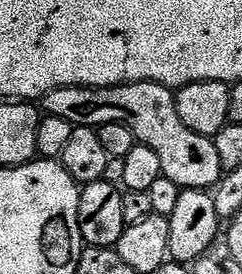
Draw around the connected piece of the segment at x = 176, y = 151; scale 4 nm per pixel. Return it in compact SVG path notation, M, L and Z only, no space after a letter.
M131 80L126 83L115 84L112 88L94 88L94 86L85 88L58 88L43 96L41 107L44 109L42 111L53 118L67 119L77 128L93 128L98 130L103 124L121 122L121 126L129 126L129 130L133 130L138 143L149 146L149 150L157 153L157 159L161 162L163 179L173 182L180 190L189 188L214 189L215 185L219 183L224 175L221 157L217 154L215 141L210 136L202 136L193 130L189 130L189 126L185 126L185 122L181 122L181 118L177 115L175 92L172 89L160 84L154 84L148 80Z

